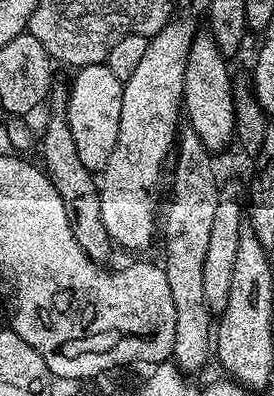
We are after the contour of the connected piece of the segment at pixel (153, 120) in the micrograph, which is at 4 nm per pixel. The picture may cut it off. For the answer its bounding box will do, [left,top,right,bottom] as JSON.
[99,16,199,250]

